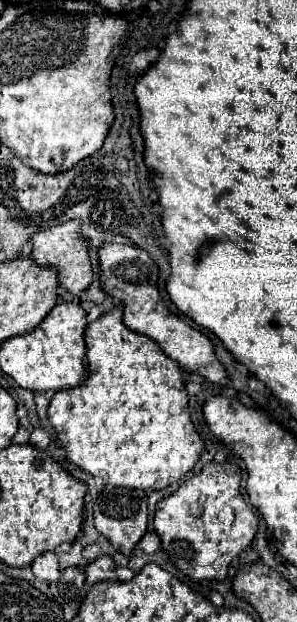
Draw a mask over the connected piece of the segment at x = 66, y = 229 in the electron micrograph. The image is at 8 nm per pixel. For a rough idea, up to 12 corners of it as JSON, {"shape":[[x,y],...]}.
{"shape":[[81,220],[37,232],[33,260],[79,294],[93,282]]}

